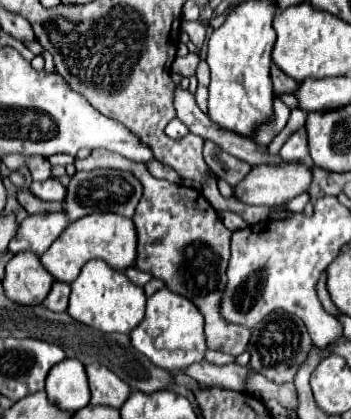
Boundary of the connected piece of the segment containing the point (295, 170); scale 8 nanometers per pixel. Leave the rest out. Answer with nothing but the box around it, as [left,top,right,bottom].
[234,165,310,205]

